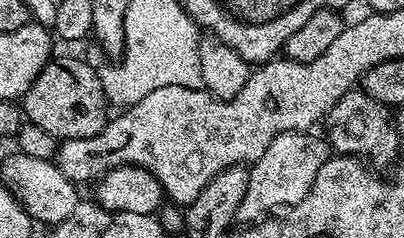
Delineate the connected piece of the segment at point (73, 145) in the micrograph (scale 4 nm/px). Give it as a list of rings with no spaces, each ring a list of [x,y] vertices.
[[[269,59],[251,70],[246,85],[228,101],[215,97],[203,87],[158,87],[158,91],[150,91],[146,99],[138,99],[138,103],[117,112],[120,114],[117,117],[115,114],[108,125],[98,131],[98,135],[90,135],[90,139],[59,142],[54,160],[56,166],[77,183],[95,182],[119,165],[137,165],[150,170],[159,179],[171,204],[186,207],[198,199],[214,175],[231,165],[255,163],[278,135],[308,131],[313,128],[311,125],[319,126],[327,117],[330,107],[334,107],[348,91],[338,79],[334,79],[334,73],[320,73],[318,59],[310,59],[309,62]]]

